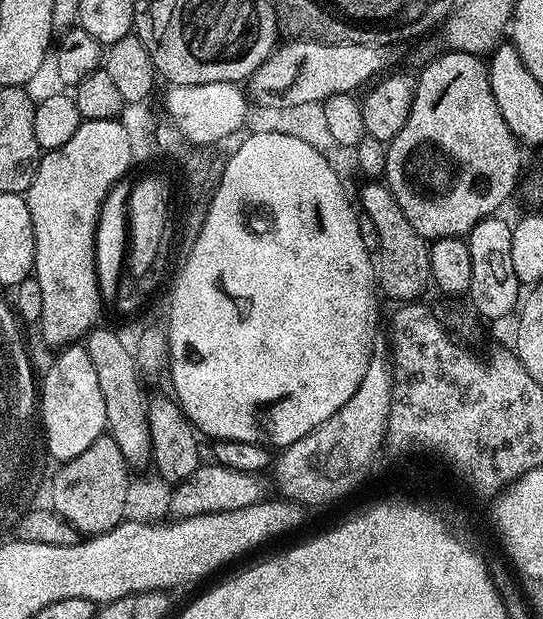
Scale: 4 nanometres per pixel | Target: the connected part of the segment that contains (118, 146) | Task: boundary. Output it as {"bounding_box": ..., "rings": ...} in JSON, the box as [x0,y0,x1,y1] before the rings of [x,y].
{"bounding_box":[26,119,133,345],"rings":[[[119,119],[84,120],[66,146],[41,155],[26,199],[36,239],[34,277],[42,286],[38,325],[48,344],[75,345],[99,321],[102,301],[95,268],[96,220],[108,192],[133,164],[130,140]]]}

